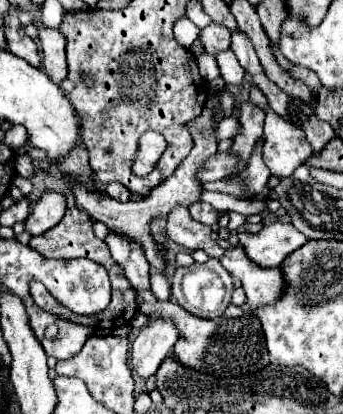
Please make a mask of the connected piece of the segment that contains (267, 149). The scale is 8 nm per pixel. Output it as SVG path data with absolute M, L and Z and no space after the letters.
M253 87L249 93L251 101L265 105L267 119L265 119L265 145L263 145L263 161L271 169L271 175L289 177L297 165L305 163L313 149L309 141L305 141L305 133L297 129L293 123L281 119L267 107L263 93Z

